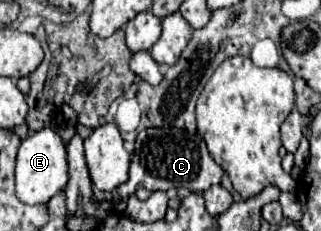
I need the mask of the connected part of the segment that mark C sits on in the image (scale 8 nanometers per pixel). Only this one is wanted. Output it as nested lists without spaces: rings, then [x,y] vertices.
[[[144,129],[136,137],[136,149],[130,159],[130,179],[116,189],[114,203],[134,197],[138,189],[168,191],[170,187],[182,187],[192,193],[206,191],[210,185],[222,183],[224,171],[210,157],[202,135],[178,129]]]

